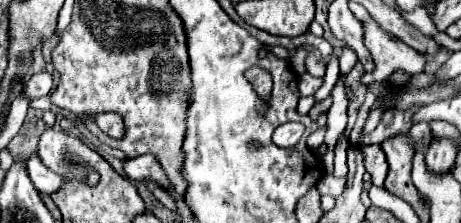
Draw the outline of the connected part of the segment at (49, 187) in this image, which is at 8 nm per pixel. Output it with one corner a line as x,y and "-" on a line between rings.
32,155
32,157
26,161
26,169
28,169
28,175
30,175
34,187
36,187
42,195
46,195
46,197
50,197
52,193
56,193
56,189
60,189
60,187
66,183
64,177
60,177
60,175
54,173
54,171
50,171
48,167
44,167
44,165
40,163
38,155

